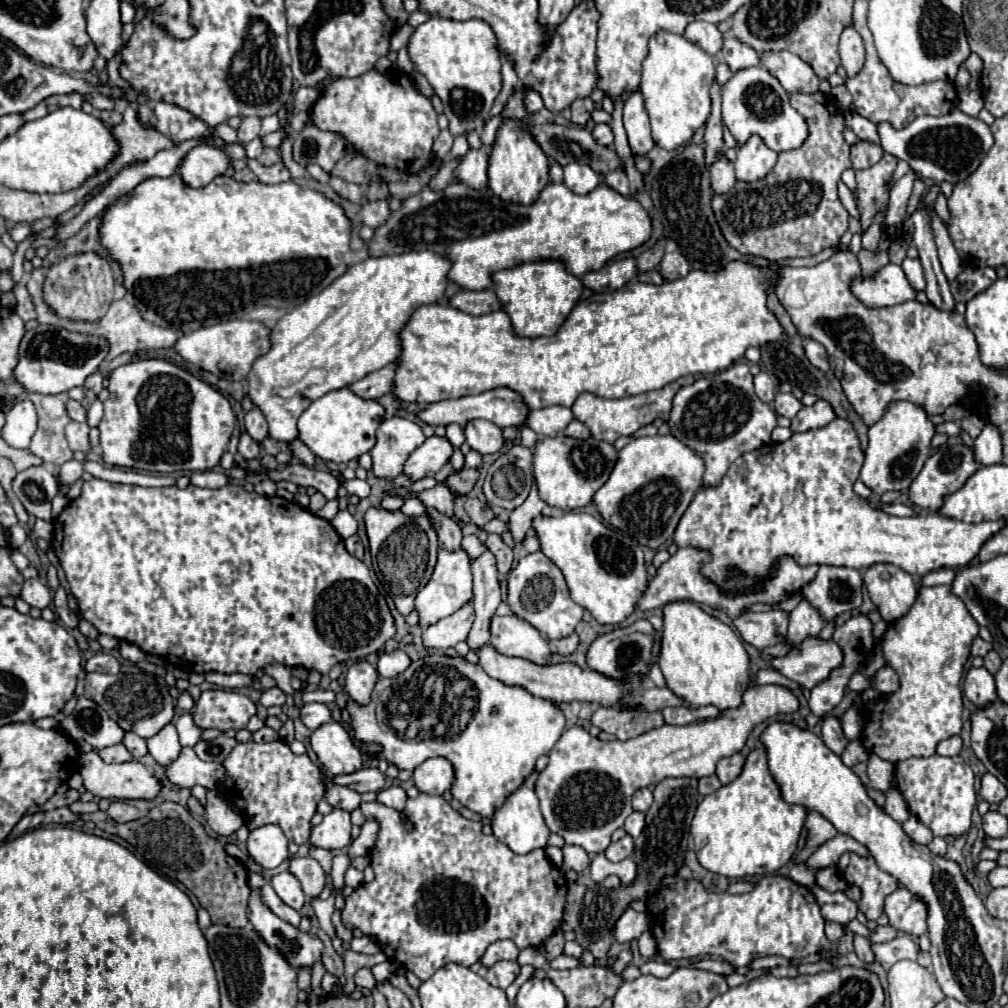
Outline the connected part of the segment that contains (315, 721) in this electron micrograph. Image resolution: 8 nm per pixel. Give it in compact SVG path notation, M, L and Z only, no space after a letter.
M305 703L301 707L301 721L307 729L317 729L319 725L323 723L329 723L331 721L331 713L327 709L327 705L323 703Z

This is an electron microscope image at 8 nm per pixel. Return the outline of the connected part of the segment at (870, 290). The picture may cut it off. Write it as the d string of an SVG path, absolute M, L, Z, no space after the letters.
M891 263L871 277L853 279L851 291L869 309L893 307L915 299L915 289L905 279L903 269Z

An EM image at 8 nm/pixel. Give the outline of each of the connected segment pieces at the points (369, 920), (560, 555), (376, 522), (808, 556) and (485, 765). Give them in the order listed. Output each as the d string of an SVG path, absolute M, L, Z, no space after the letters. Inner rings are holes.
M419 793L415 799L407 799L403 811L395 811L377 801L361 803L361 811L367 819L377 819L381 825L371 851L375 879L359 885L347 897L341 921L347 929L361 929L373 937L391 961L395 961L397 953L397 961L405 969L413 971L421 981L427 981L447 963L471 967L483 957L485 949L499 939L511 939L519 949L541 947L541 943L559 929L567 895L567 879L547 859L543 849L527 855L515 855L493 835L483 835L481 823L459 815L443 797L425 793ZM403 817L409 819L411 831L405 829Z
M565 511L559 517L539 515L533 519L533 529L541 543L541 553L563 571L573 601L591 611L593 619L601 625L617 625L633 613L647 587L643 551L635 539L607 527L589 513L577 511Z
M369 509L365 513L365 527L369 537L369 549L373 563L381 569L383 577L391 585L391 599L401 615L413 611L413 599L421 587L431 579L437 563L437 533L425 517L405 517L399 511Z
M835 419L823 429L793 433L785 443L769 443L749 451L733 461L719 485L697 491L695 499L677 525L673 541L677 547L709 551L711 561L701 567L701 575L721 587L721 591L727 595L739 595L753 591L759 587L759 583L771 579L779 559L783 557L793 557L801 567L831 565L867 569L875 563L891 563L919 577L941 567L963 567L979 553L981 545L1005 525L1005 519L983 521L977 525L963 523L937 511L917 517L889 515L883 509L871 507L853 491L853 483L859 479L861 463L863 453L859 439L853 431L853 425L845 419Z
M427 655L413 661L401 675L393 679L379 677L373 693L377 693L375 723L365 723L363 707L359 703L353 703L353 699L347 701L347 711L351 713L349 725L355 739L359 743L383 745L383 751L377 757L387 759L387 763L395 765L397 769L413 771L429 757L449 759L455 771L455 781L451 787L453 797L463 807L479 813L481 817L491 817L503 805L503 801L525 781L525 777L533 773L535 761L541 755L549 755L565 729L565 715L555 703L529 695L529 691L525 691L523 687L509 687L489 677L479 665L471 665L463 657ZM437 673L443 683L443 689L439 693Z

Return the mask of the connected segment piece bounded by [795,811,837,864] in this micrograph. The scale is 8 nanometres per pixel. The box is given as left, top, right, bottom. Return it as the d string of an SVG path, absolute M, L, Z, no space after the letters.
M815 811L807 815L805 827L807 827L805 847L796 854L795 864L806 862L819 845L823 845L827 839L833 839L837 835L837 829L823 815L817 815Z

